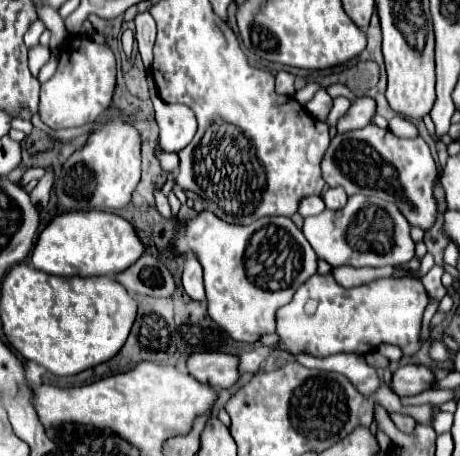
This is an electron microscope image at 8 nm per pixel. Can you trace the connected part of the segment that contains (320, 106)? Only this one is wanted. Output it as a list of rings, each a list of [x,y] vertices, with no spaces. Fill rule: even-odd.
[[[325,88],[317,90],[317,94],[315,94],[307,104],[305,104],[307,112],[309,112],[315,120],[321,120],[321,122],[327,120],[331,106],[333,106],[333,98],[325,92]]]

